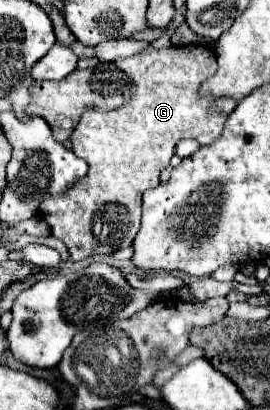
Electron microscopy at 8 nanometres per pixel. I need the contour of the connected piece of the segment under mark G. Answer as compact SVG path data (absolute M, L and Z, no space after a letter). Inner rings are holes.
M146 47L138 55L116 59L116 67L120 67L128 77L134 79L132 101L116 111L86 111L82 115L70 141L72 151L88 163L88 173L72 187L68 187L62 195L44 195L38 207L40 217L46 219L52 235L68 247L74 261L86 259L90 255L110 255L132 245L140 229L142 193L146 189L158 187L158 177L162 169L168 167L176 143L184 137L192 137L200 145L210 145L220 137L226 121L224 115L212 111L214 99L198 97L200 83L216 73L216 55L208 47Z

